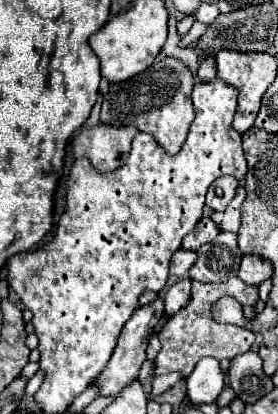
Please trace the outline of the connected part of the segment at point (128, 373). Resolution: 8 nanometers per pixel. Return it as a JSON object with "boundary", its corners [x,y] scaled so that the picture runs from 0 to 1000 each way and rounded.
{"boundary":[[[565,717],[550,732],[536,732],[536,737],[522,737],[522,742],[500,742],[500,746],[478,756],[478,766],[450,780],[450,790],[442,790],[442,800],[435,800],[435,809],[428,809],[421,838],[414,838],[414,848],[406,848],[406,857],[399,857],[399,867],[392,867],[392,877],[385,877],[385,886],[378,886],[378,896],[363,901],[363,915],[342,920],[342,930],[363,935],[363,959],[385,959],[385,954],[406,954],[406,959],[414,959],[414,954],[428,954],[478,915],[493,915],[500,891],[507,891],[507,882],[514,882],[514,872],[522,872],[529,829],[536,829],[536,819],[543,819],[543,809],[550,809],[550,790],[565,785],[565,775],[572,775],[579,761],[586,761],[586,746],[594,746],[586,722]]]}

